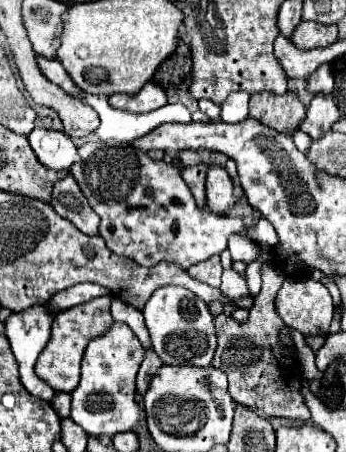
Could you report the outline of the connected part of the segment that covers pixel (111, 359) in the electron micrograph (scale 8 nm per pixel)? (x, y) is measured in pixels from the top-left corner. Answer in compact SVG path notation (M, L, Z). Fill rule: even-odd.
M115 322L111 330L89 342L81 362L81 382L73 390L71 418L89 436L115 436L133 430L139 422L139 406L135 402L135 376L143 360L143 346L127 324Z

